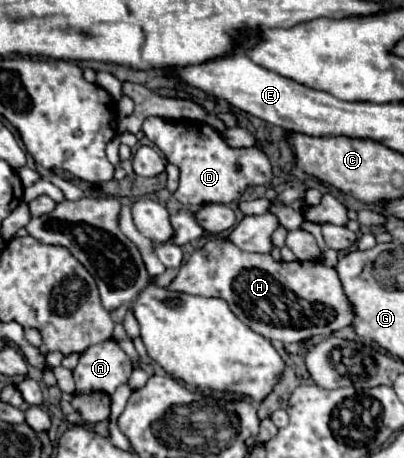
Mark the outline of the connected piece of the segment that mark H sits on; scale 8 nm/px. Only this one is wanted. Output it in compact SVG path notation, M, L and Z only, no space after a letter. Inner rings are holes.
M227 238L209 240L203 248L195 250L167 290L223 298L243 324L267 340L279 340L283 344L341 330L353 318L335 268L319 260L277 262L271 254L243 252Z

